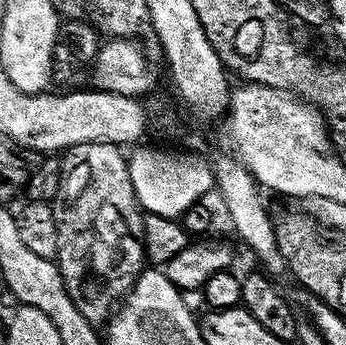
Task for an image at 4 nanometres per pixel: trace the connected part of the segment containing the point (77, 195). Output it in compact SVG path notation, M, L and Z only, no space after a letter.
M111 142L79 143L65 150L61 157L61 178L52 206L55 231L59 231L59 247L55 258L63 283L69 289L75 307L94 327L108 322L119 302L129 294L141 270L146 268L145 218L135 187L131 187L126 154Z

